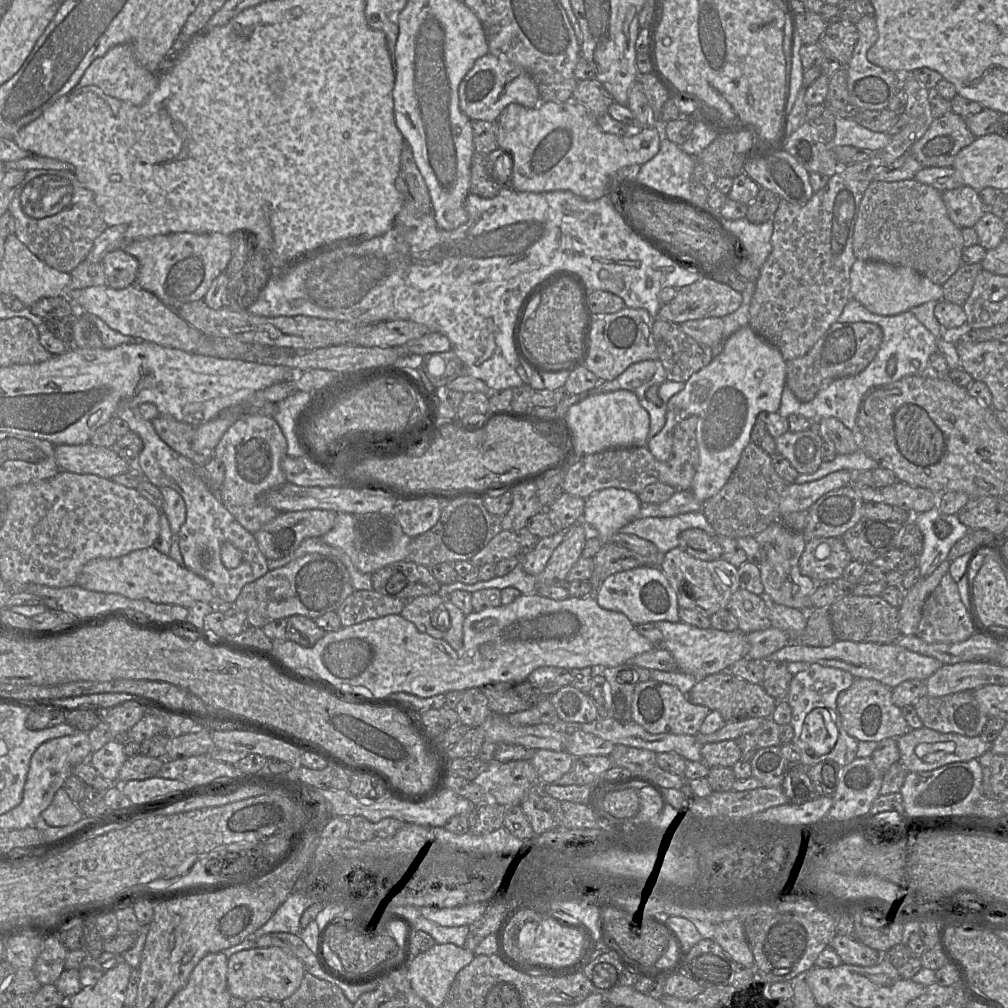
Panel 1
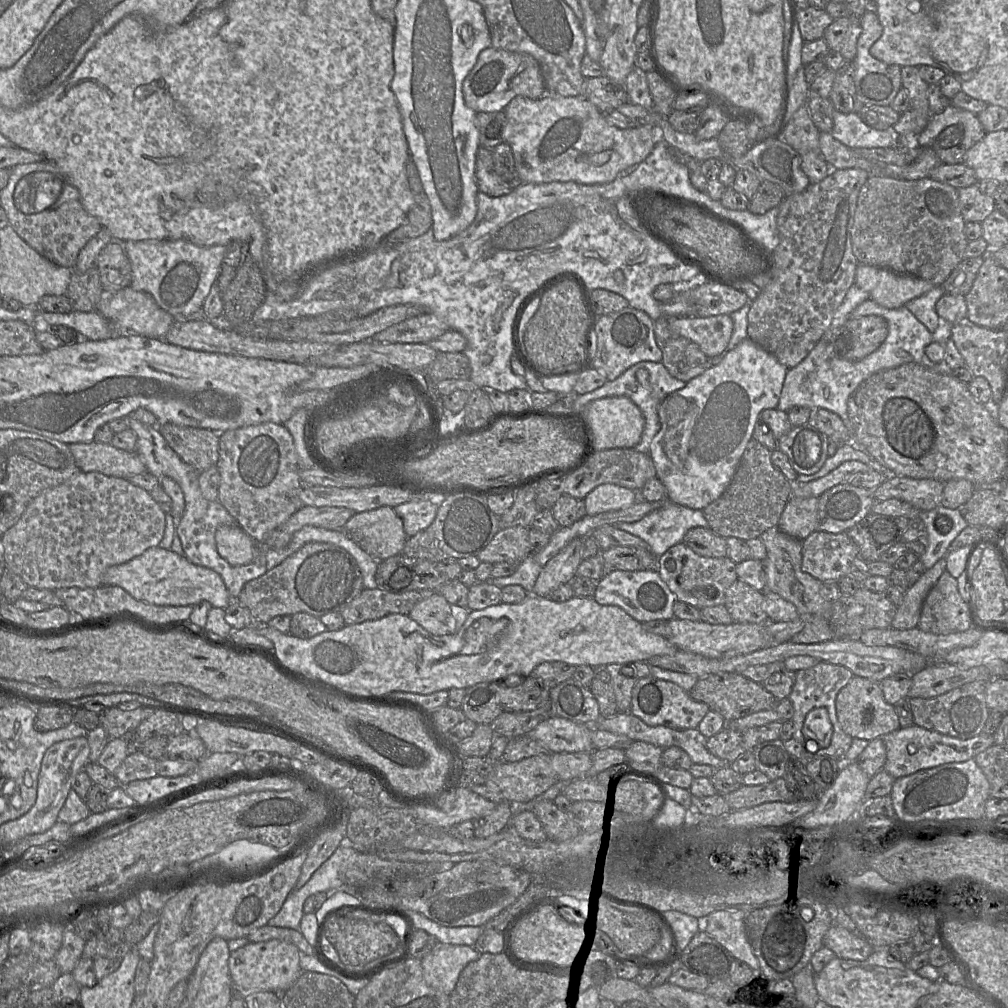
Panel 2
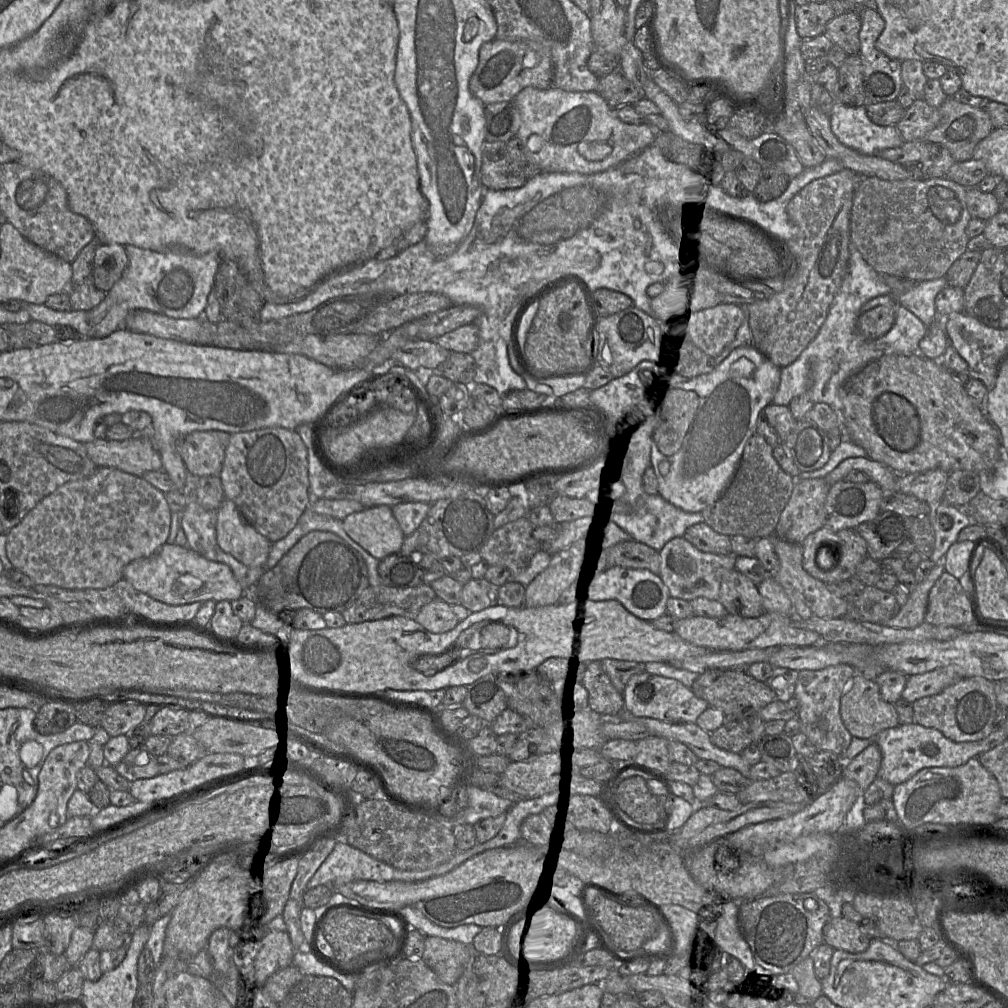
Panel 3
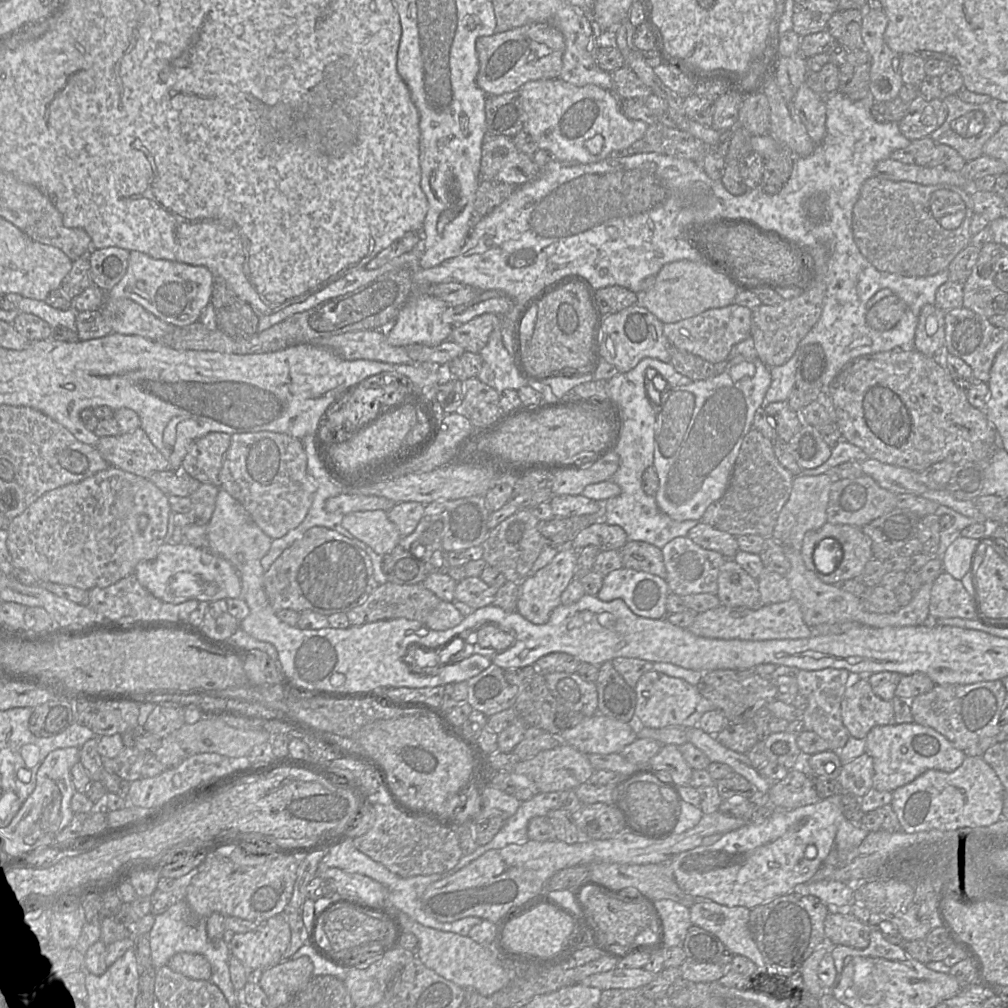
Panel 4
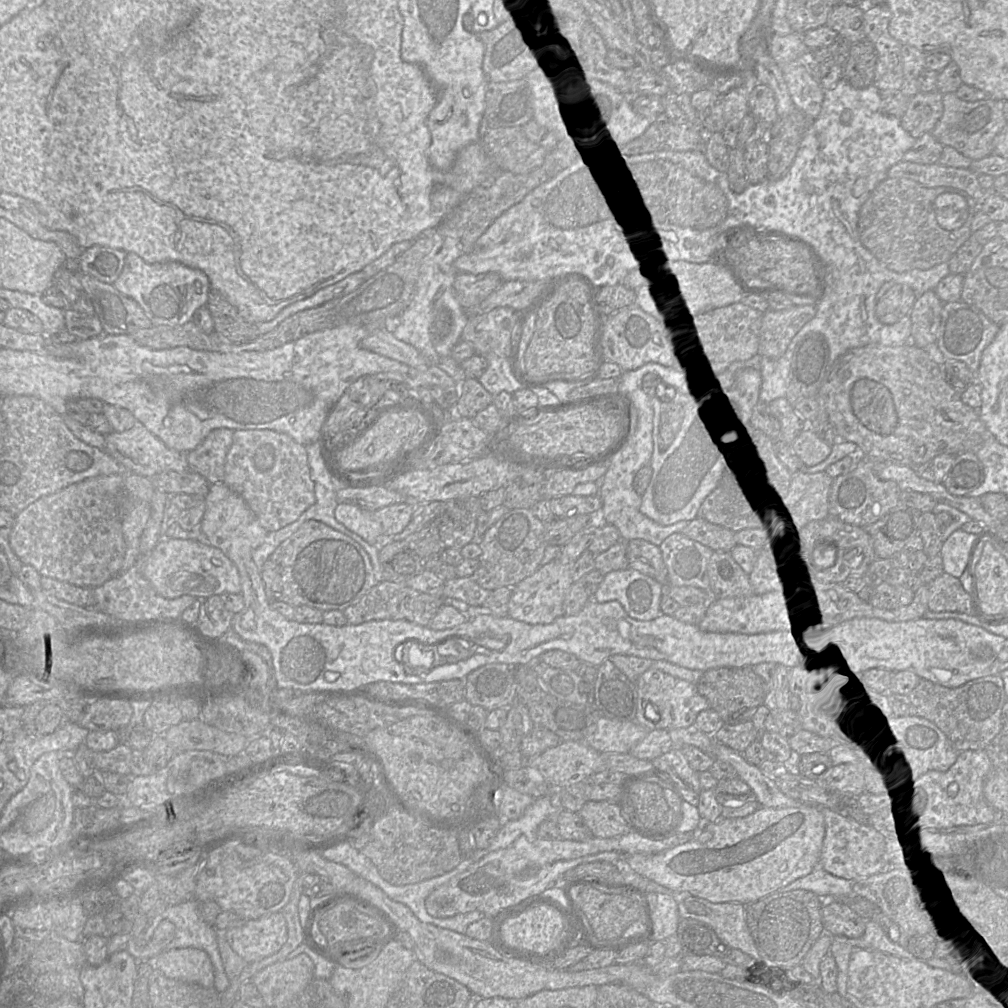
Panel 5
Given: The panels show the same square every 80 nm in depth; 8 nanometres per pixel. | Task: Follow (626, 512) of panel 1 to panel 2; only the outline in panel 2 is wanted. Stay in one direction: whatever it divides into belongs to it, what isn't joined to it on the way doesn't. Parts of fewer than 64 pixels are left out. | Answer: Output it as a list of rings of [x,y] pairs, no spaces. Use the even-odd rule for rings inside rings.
[[[602,484],[585,498],[587,515],[628,508],[636,502],[635,492],[615,484]]]

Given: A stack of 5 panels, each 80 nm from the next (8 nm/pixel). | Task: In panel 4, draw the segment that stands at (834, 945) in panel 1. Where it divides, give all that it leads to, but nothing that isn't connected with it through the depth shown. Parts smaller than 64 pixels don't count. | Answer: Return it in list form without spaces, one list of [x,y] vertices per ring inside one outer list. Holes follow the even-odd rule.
[[[848,910],[830,911],[824,921],[825,940],[830,945],[864,949],[869,945],[870,929]]]

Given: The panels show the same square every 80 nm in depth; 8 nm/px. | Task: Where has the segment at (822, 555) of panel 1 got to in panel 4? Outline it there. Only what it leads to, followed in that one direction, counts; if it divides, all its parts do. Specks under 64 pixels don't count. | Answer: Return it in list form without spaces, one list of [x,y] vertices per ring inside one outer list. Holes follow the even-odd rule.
[[[828,521],[819,529],[807,532],[799,550],[805,566],[815,573],[822,582],[827,584],[838,584],[844,580],[853,578],[860,579],[865,565],[873,558],[871,538],[862,531],[861,527],[846,524],[832,524]],[[824,540],[831,540],[826,542],[825,545],[829,547],[832,545],[834,548],[840,548],[842,551],[840,563],[829,574],[821,573],[814,563],[814,550]]]

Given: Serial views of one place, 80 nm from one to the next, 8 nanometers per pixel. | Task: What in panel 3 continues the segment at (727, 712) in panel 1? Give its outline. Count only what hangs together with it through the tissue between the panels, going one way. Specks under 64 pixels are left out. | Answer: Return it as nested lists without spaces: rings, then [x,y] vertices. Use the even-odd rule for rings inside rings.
[[[709,670],[699,674],[691,687],[693,693],[710,705],[721,710],[726,720],[748,720],[776,700],[774,691],[766,682],[756,680],[745,670]]]

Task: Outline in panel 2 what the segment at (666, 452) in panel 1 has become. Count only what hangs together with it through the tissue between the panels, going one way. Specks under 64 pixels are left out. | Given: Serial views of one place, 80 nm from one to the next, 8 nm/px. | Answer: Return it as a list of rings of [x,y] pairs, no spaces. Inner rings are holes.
[[[746,338],[729,351],[719,364],[713,365],[701,375],[688,381],[685,387],[677,390],[678,395],[687,400],[693,400],[698,408],[689,441],[688,457],[683,468],[677,469],[663,450],[663,438],[668,428],[667,418],[650,445],[650,457],[654,463],[656,475],[665,486],[669,501],[691,509],[703,510],[724,493],[737,470],[747,444],[752,439],[760,413],[763,410],[778,407],[787,371],[788,368],[782,365],[773,354]]]

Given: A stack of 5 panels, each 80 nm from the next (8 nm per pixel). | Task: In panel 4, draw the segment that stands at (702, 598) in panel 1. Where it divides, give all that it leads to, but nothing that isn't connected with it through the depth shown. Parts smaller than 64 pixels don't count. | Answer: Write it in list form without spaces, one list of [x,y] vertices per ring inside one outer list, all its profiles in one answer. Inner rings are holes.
[[[676,537],[662,549],[663,562],[666,569],[666,582],[669,591],[680,597],[689,594],[711,593],[718,590],[718,575],[725,558],[722,554],[702,548],[689,538]]]

